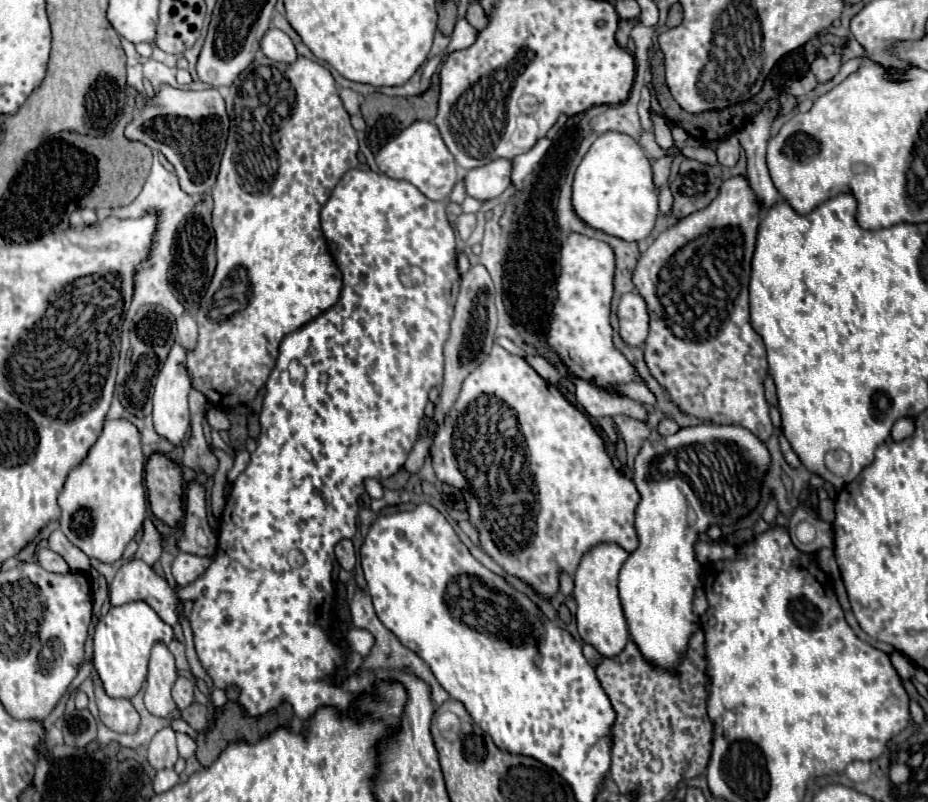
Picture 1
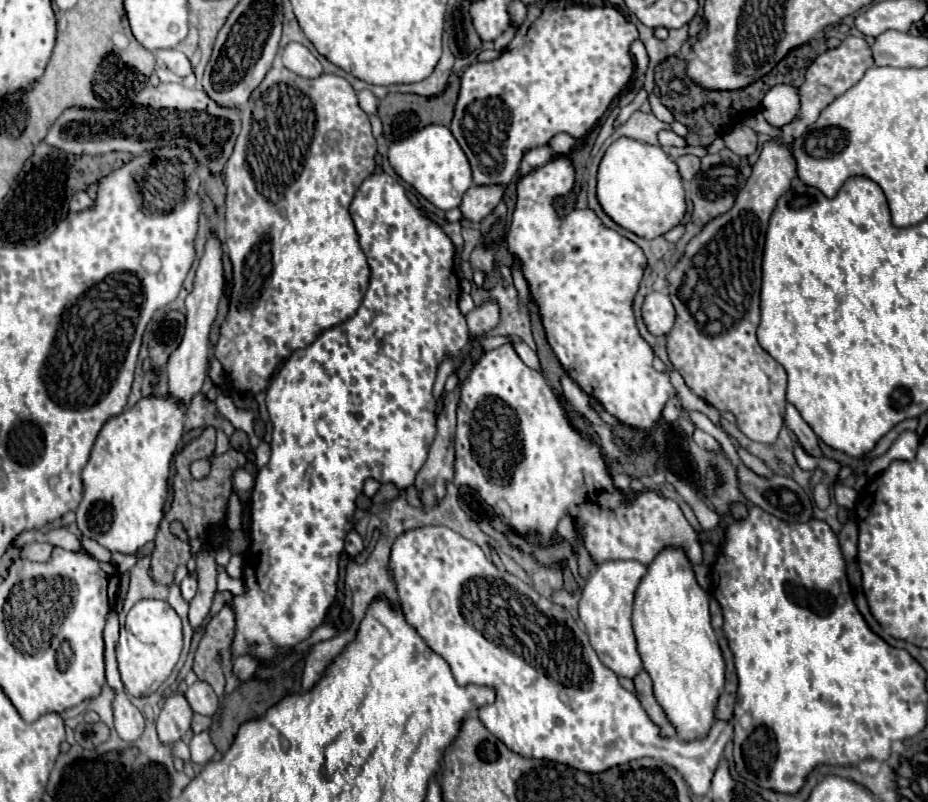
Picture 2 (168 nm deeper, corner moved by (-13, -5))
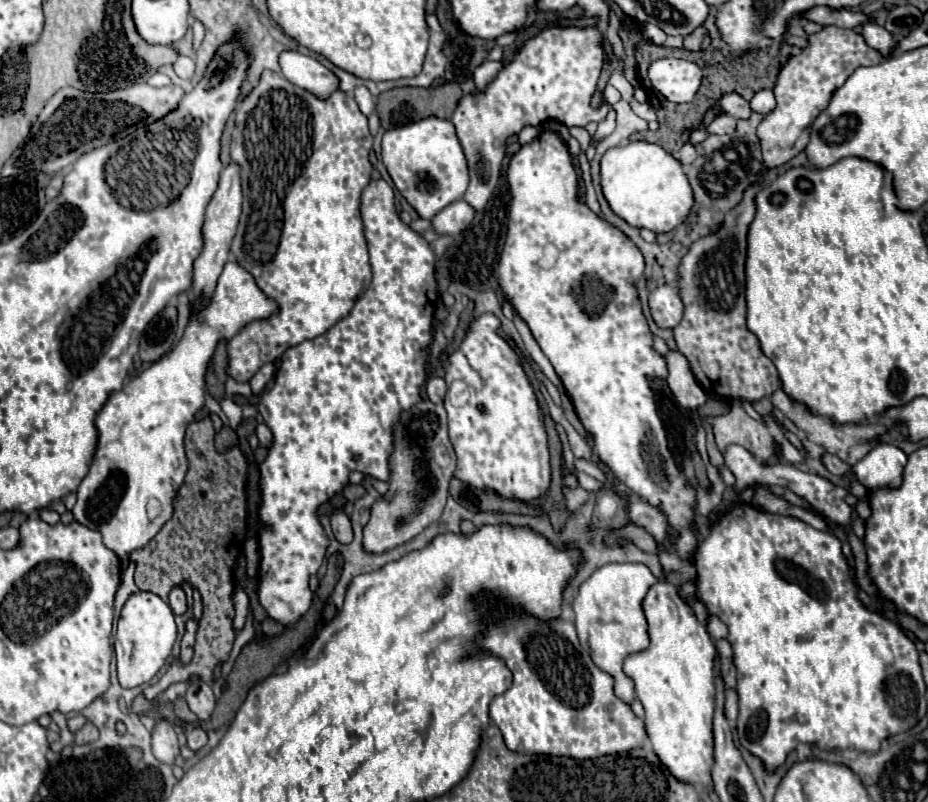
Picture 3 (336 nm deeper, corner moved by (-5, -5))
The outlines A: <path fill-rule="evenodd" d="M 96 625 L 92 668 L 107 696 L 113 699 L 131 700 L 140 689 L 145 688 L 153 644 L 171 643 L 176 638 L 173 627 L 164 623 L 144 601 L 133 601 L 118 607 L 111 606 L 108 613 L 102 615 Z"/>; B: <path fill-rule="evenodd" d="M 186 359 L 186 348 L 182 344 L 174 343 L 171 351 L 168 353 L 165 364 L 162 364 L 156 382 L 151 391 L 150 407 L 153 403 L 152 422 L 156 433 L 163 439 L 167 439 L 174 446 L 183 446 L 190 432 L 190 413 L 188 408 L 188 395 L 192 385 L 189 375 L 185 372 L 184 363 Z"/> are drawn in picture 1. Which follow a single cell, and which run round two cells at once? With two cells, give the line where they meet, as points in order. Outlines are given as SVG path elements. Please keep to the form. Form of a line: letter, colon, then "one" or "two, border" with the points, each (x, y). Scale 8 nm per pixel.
A: one
B: one

